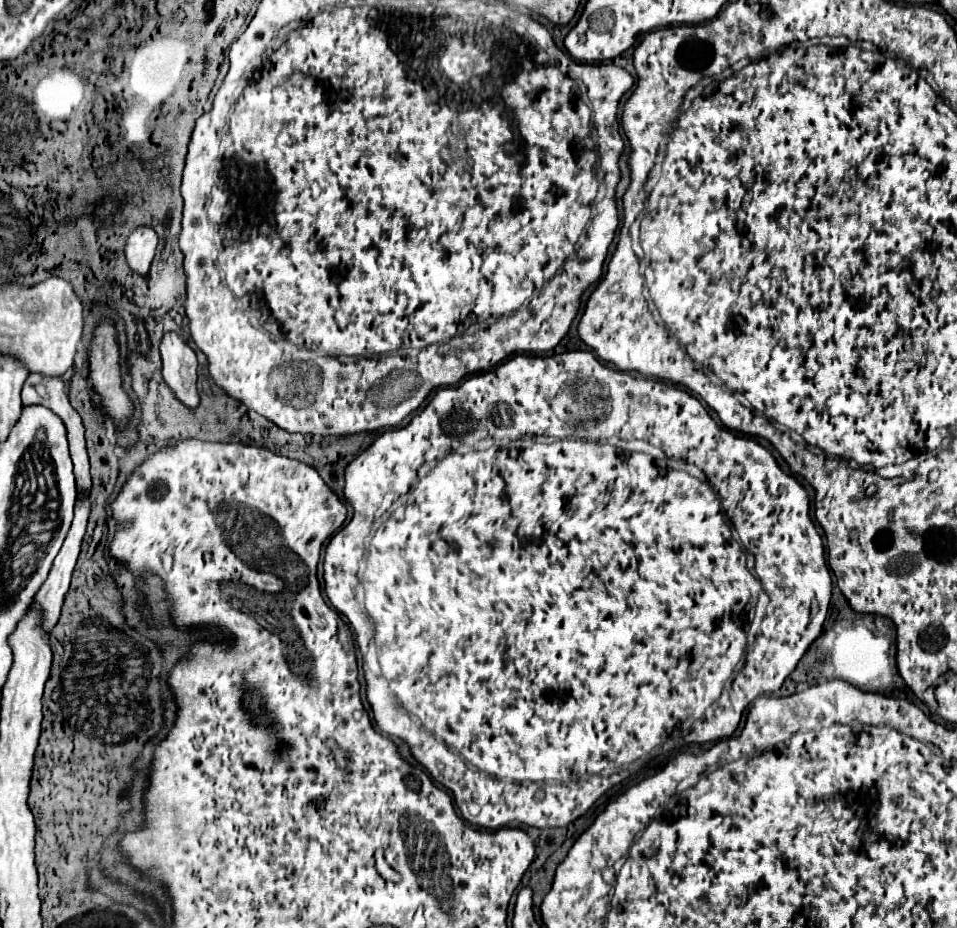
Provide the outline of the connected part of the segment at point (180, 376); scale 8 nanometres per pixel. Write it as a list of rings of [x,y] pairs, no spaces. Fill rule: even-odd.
[[[167,332],[161,338],[161,358],[163,358],[163,378],[175,396],[189,408],[199,404],[197,382],[197,356],[195,352],[175,334]]]

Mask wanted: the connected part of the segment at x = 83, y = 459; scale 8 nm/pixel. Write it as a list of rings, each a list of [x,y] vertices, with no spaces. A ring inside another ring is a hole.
[[[29,374],[25,384],[23,384],[23,406],[35,406],[43,404],[55,414],[59,414],[65,430],[67,430],[67,440],[69,440],[69,450],[71,450],[71,460],[75,466],[75,480],[77,480],[77,490],[91,490],[91,474],[89,474],[89,458],[85,450],[85,438],[83,438],[83,424],[79,414],[73,410],[67,398],[67,388],[65,388],[65,378],[63,376],[41,376],[41,374]]]

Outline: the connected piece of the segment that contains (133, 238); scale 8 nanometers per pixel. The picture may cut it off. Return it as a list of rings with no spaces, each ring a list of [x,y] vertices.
[[[137,226],[125,240],[125,260],[131,270],[147,274],[149,264],[155,256],[157,234],[151,226]]]

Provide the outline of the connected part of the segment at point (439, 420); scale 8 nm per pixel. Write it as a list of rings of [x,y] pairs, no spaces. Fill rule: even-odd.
[[[574,350],[574,351],[566,351],[566,352],[563,352],[563,354],[553,354],[553,356],[527,356],[527,354],[521,354],[521,356],[513,356],[513,358],[509,358],[509,360],[507,360],[507,362],[503,362],[503,364],[499,364],[499,366],[497,366],[497,368],[493,368],[493,370],[489,370],[489,372],[483,372],[483,374],[475,374],[475,376],[471,376],[471,378],[467,378],[467,380],[465,380],[465,382],[463,382],[463,384],[459,384],[459,386],[457,386],[457,388],[441,388],[441,390],[437,390],[437,394],[435,394],[435,396],[433,396],[433,398],[431,398],[431,402],[429,402],[429,404],[427,404],[427,406],[425,406],[425,408],[423,408],[423,410],[421,410],[421,412],[419,412],[419,414],[417,414],[417,416],[413,416],[413,420],[411,420],[411,422],[409,422],[409,424],[407,424],[407,426],[403,426],[403,428],[399,428],[399,430],[391,430],[391,432],[385,432],[385,434],[383,434],[383,436],[381,436],[381,438],[377,438],[377,440],[375,440],[375,442],[373,442],[373,444],[371,444],[371,446],[369,446],[369,448],[367,448],[367,450],[365,450],[365,452],[361,452],[361,454],[359,454],[359,456],[357,456],[357,458],[355,458],[355,460],[351,460],[351,462],[349,462],[349,464],[347,464],[347,468],[345,468],[345,486],[343,486],[343,496],[345,496],[345,500],[347,500],[347,502],[349,502],[349,506],[351,506],[351,508],[353,508],[353,518],[351,518],[351,520],[349,520],[349,522],[347,522],[347,524],[345,524],[345,526],[343,526],[343,528],[341,528],[341,530],[339,530],[339,532],[337,532],[337,534],[335,534],[335,536],[333,536],[333,538],[331,538],[331,540],[329,540],[329,544],[327,544],[327,548],[325,548],[325,562],[323,562],[323,566],[325,566],[325,574],[323,574],[323,578],[325,578],[325,592],[327,592],[327,596],[329,596],[329,600],[331,600],[331,604],[333,604],[333,608],[335,608],[335,610],[337,610],[337,612],[341,612],[341,614],[343,614],[343,616],[347,616],[347,620],[349,620],[349,622],[351,622],[351,626],[353,626],[353,628],[355,628],[355,636],[356,636],[356,640],[357,640],[357,644],[358,644],[358,646],[359,646],[359,648],[361,648],[361,650],[362,650],[362,652],[363,652],[363,654],[365,654],[365,653],[366,653],[366,652],[367,652],[367,653],[366,653],[366,655],[365,655],[365,658],[364,658],[364,666],[363,666],[363,669],[364,669],[364,675],[365,675],[365,680],[366,680],[366,697],[367,697],[367,700],[369,700],[369,704],[371,704],[371,708],[373,708],[373,716],[375,716],[375,722],[377,722],[377,725],[378,725],[378,727],[379,727],[379,729],[380,729],[380,730],[381,730],[381,732],[383,732],[383,734],[387,734],[387,736],[397,736],[397,738],[401,738],[401,740],[403,740],[403,742],[405,742],[405,744],[407,744],[407,746],[409,746],[409,750],[411,750],[411,754],[413,754],[413,758],[415,758],[415,760],[417,760],[417,762],[418,762],[418,764],[419,764],[419,765],[421,765],[421,766],[423,766],[423,768],[425,768],[425,771],[426,771],[426,772],[427,772],[427,773],[429,773],[429,776],[431,776],[431,778],[433,778],[433,780],[435,780],[435,782],[437,782],[437,784],[441,784],[441,786],[443,786],[443,788],[447,788],[447,790],[449,790],[449,792],[451,792],[451,794],[453,794],[453,800],[455,800],[455,804],[457,804],[457,806],[459,806],[459,808],[461,808],[461,816],[463,816],[463,818],[465,818],[465,820],[467,820],[467,822],[469,822],[469,824],[473,824],[473,826],[479,826],[479,828],[485,828],[485,830],[499,830],[499,828],[505,828],[505,826],[509,826],[509,824],[511,824],[511,822],[517,822],[517,824],[527,824],[527,826],[533,826],[533,828],[539,828],[539,826],[543,826],[543,828],[565,828],[565,826],[569,826],[569,822],[575,822],[575,820],[577,820],[577,818],[581,818],[581,816],[583,816],[583,814],[585,814],[585,812],[587,812],[587,810],[589,810],[589,808],[591,808],[591,806],[593,806],[593,804],[595,804],[595,802],[597,802],[597,800],[599,800],[599,798],[601,798],[601,796],[603,796],[603,794],[605,794],[605,792],[607,792],[607,790],[609,790],[609,788],[613,788],[613,786],[615,786],[615,784],[619,784],[619,782],[621,782],[621,780],[625,780],[625,778],[627,778],[627,776],[629,776],[629,768],[627,768],[627,766],[625,766],[625,764],[631,764],[631,762],[635,762],[635,760],[637,760],[637,758],[641,758],[641,756],[645,756],[645,754],[649,754],[649,752],[651,752],[651,750],[653,750],[653,748],[657,748],[657,746],[661,746],[661,744],[665,744],[665,742],[667,742],[667,740],[669,740],[669,738],[671,738],[671,736],[675,736],[675,734],[683,734],[683,732],[685,732],[685,730],[691,730],[691,726],[693,726],[693,722],[695,722],[695,720],[699,720],[699,718],[701,718],[701,716],[703,716],[703,714],[705,714],[705,710],[707,710],[707,708],[709,708],[709,706],[713,706],[713,702],[717,702],[717,700],[719,700],[719,696],[721,696],[721,694],[723,694],[723,690],[725,690],[725,686],[727,686],[727,684],[729,684],[729,682],[733,682],[733,686],[731,686],[731,708],[729,708],[729,710],[717,710],[717,712],[715,712],[715,710],[713,710],[713,708],[711,708],[711,710],[709,710],[709,712],[707,712],[707,714],[705,714],[705,716],[703,716],[703,718],[701,718],[701,720],[699,720],[699,722],[695,722],[695,726],[693,726],[693,734],[685,734],[685,736],[681,736],[681,744],[693,744],[693,742],[711,742],[711,740],[719,740],[719,738],[729,738],[729,736],[731,736],[731,734],[735,734],[735,730],[737,730],[737,728],[739,728],[739,722],[741,722],[741,716],[743,716],[743,710],[745,710],[745,708],[747,708],[747,706],[749,706],[749,704],[751,704],[751,702],[753,702],[753,700],[755,700],[755,698],[759,698],[759,696],[763,696],[763,694],[767,694],[767,692],[777,692],[777,690],[779,690],[779,688],[781,688],[781,684],[783,684],[783,682],[785,682],[785,678],[787,678],[787,676],[789,676],[789,674],[791,674],[791,672],[793,672],[793,670],[795,670],[795,666],[797,666],[797,662],[799,662],[799,660],[801,660],[801,658],[803,658],[803,654],[805,654],[805,652],[807,652],[807,650],[809,650],[809,646],[811,646],[811,644],[813,644],[813,642],[815,642],[815,640],[817,640],[817,638],[819,638],[819,634],[821,634],[821,630],[823,630],[823,622],[825,622],[825,616],[827,616],[827,608],[829,608],[829,600],[831,600],[831,593],[832,593],[832,588],[833,588],[833,584],[832,584],[832,578],[831,578],[831,574],[829,574],[829,568],[827,568],[827,562],[825,562],[825,548],[823,548],[823,540],[821,540],[821,536],[819,536],[819,532],[817,532],[817,528],[815,528],[815,526],[813,526],[813,522],[811,522],[811,518],[809,518],[809,498],[807,498],[807,492],[805,492],[805,490],[803,490],[803,486],[801,486],[801,484],[799,484],[799,482],[797,482],[797,480],[795,480],[795,478],[793,478],[793,476],[789,476],[789,474],[785,474],[785,472],[783,472],[783,470],[781,470],[781,468],[779,468],[779,464],[777,464],[777,462],[775,462],[775,458],[773,458],[773,456],[771,456],[771,452],[769,452],[769,450],[767,450],[767,448],[763,448],[763,446],[761,446],[761,444],[759,444],[759,442],[755,442],[755,440],[751,440],[751,438],[747,438],[747,440],[745,440],[745,438],[743,438],[743,436],[739,436],[739,434],[735,434],[735,432],[729,432],[729,430],[723,430],[723,428],[719,428],[719,426],[717,426],[717,422],[715,422],[715,420],[713,420],[713,418],[711,418],[711,416],[709,416],[709,412],[707,412],[707,410],[705,410],[705,408],[703,408],[703,404],[701,404],[701,402],[699,402],[699,400],[697,400],[697,398],[695,398],[695,396],[691,396],[691,394],[687,394],[687,392],[685,392],[685,390],[679,390],[679,388],[671,388],[671,386],[667,386],[667,384],[663,384],[663,382],[657,382],[657,380],[653,380],[653,378],[635,378],[635,376],[631,376],[631,374],[627,374],[627,372],[621,372],[621,370],[615,370],[615,368],[609,368],[609,366],[605,366],[605,364],[603,364],[603,362],[599,362],[599,360],[597,360],[597,358],[595,358],[595,356],[593,356],[593,354],[591,354],[591,352],[590,352],[590,351],[587,351],[587,350],[584,350],[584,351],[581,351],[581,350]],[[567,380],[571,380],[571,386],[573,386],[573,394],[575,394],[575,396],[577,396],[577,398],[575,398],[575,404],[577,404],[577,406],[571,406],[571,422],[569,422],[569,424],[567,424],[567,422],[563,422],[563,420],[559,420],[559,418],[557,418],[557,416],[555,416],[555,412],[553,412],[553,410],[551,410],[551,400],[553,400],[553,398],[555,398],[555,394],[557,394],[557,392],[559,392],[559,388],[561,388],[561,386],[563,386],[563,384],[565,384],[565,382],[567,382]],[[481,422],[491,422],[491,424],[493,424],[493,426],[489,426],[489,438],[493,438],[493,440],[495,440],[495,442],[497,442],[497,444],[493,444],[493,446],[491,446],[491,448],[487,448],[487,450],[473,450],[473,452],[467,452],[467,454],[453,454],[453,452],[449,452],[449,450],[451,450],[451,448],[453,448],[453,442],[455,442],[455,440],[463,440],[463,438],[465,438],[465,434],[467,434],[467,438],[469,438],[469,436],[475,436],[475,434],[477,434],[477,432],[481,432]],[[549,436],[551,436],[551,438],[557,438],[557,440],[555,440],[555,442],[551,442],[551,444],[547,444],[547,442],[543,442],[543,440],[541,440],[541,438],[549,438]],[[613,436],[617,436],[617,438],[618,438],[618,439],[621,439],[621,440],[645,440],[645,442],[649,442],[649,444],[653,444],[653,446],[657,446],[657,448],[663,448],[663,452],[665,452],[665,454],[667,454],[667,456],[673,456],[673,458],[685,458],[685,460],[689,460],[689,462],[693,462],[693,464],[695,464],[695,466],[699,466],[699,468],[701,468],[701,470],[703,470],[703,472],[705,472],[705,476],[707,476],[707,480],[709,480],[709,484],[711,484],[711,486],[713,486],[713,488],[715,488],[715,490],[717,490],[717,492],[719,492],[719,494],[715,494],[715,490],[711,490],[711,486],[707,486],[707,482],[705,482],[705,480],[699,480],[699,478],[695,478],[695,476],[691,476],[691,474],[689,474],[689,472],[685,472],[685,470],[675,470],[675,468],[671,468],[671,466],[667,466],[667,462],[665,462],[665,460],[655,460],[655,458],[653,458],[653,456],[649,456],[649,454],[639,454],[639,452],[623,452],[623,450],[621,450],[621,448],[619,448],[619,446],[613,446],[613,444],[607,444],[607,440],[610,440],[610,439],[611,439],[611,438],[613,438]],[[431,460],[437,460],[437,464],[435,464],[435,466],[433,466],[433,468],[431,468],[431,470],[429,470],[429,472],[427,472],[427,474],[429,474],[429,476],[427,476],[427,478],[421,478],[421,480],[419,480],[419,482],[417,482],[417,481],[418,481],[418,470],[419,470],[419,466],[421,466],[421,464],[423,464],[423,462],[431,462]],[[408,492],[409,492],[409,498],[407,498],[407,502],[405,502],[405,504],[403,504],[403,505],[400,505],[400,506],[399,506],[399,508],[397,508],[397,510],[395,510],[395,512],[393,512],[393,513],[391,513],[391,514],[390,514],[390,515],[389,515],[389,516],[386,516],[386,515],[384,515],[384,516],[382,516],[382,517],[381,517],[381,518],[379,518],[379,516],[381,516],[381,512],[387,512],[387,510],[389,510],[389,508],[391,508],[391,504],[393,504],[393,502],[395,502],[395,500],[397,500],[397,498],[399,498],[399,496],[401,496],[401,494],[407,494],[407,493],[408,493]],[[721,500],[723,500],[723,508],[725,508],[725,512],[727,512],[727,516],[729,516],[729,520],[733,520],[733,526],[735,526],[735,528],[734,528],[734,527],[733,527],[733,526],[732,526],[732,534],[731,534],[731,526],[729,526],[729,522],[727,522],[727,518],[725,518],[725,514],[723,514],[723,508],[721,508]],[[739,538],[741,538],[741,542],[743,542],[743,546],[745,546],[745,550],[747,550],[747,552],[751,552],[751,554],[753,554],[753,556],[755,556],[755,559],[754,559],[754,557],[753,557],[753,556],[752,556],[752,555],[748,555],[748,554],[746,554],[746,564],[745,564],[745,552],[743,552],[743,548],[741,548],[741,546],[739,546],[739,542],[737,542],[737,540],[739,540]],[[805,632],[809,632],[809,634],[811,634],[811,638],[809,638],[809,640],[805,640]],[[747,646],[748,646],[748,647],[750,647],[750,646],[751,646],[751,648],[749,648],[749,652],[747,652],[747,662],[745,662],[745,657],[744,657],[744,663],[743,663],[743,664],[741,664],[741,665],[740,665],[740,666],[738,666],[738,668],[736,668],[736,672],[735,672],[735,674],[736,674],[736,673],[738,673],[738,672],[739,672],[739,676],[735,676],[735,680],[733,680],[733,670],[735,670],[735,666],[737,666],[737,664],[739,664],[739,662],[741,662],[741,660],[743,660],[743,656],[745,656],[745,650],[747,650]],[[591,774],[605,774],[605,776],[611,776],[611,778],[591,778]]]

